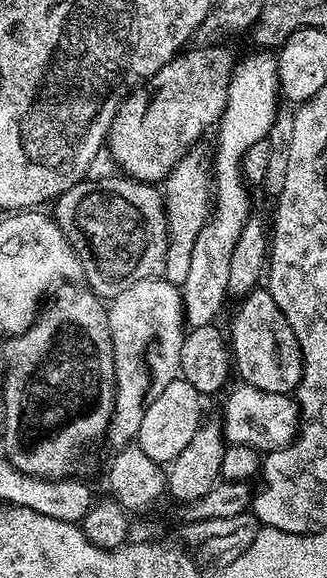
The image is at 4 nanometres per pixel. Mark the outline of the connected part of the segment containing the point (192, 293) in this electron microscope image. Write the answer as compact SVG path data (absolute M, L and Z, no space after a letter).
M254 50L248 54L244 60L240 59L235 65L234 72L231 73L231 90L227 98L227 105L223 111L222 116L219 118L217 125L217 133L219 137L215 140L215 156L213 152L213 211L211 218L207 224L201 230L201 234L197 236L197 242L193 246L193 250L186 257L187 260L187 273L183 276L183 282L181 281L181 289L183 293L183 314L186 318L186 327L188 329L196 328L197 326L205 326L206 324L215 324L218 321L218 316L223 312L223 303L228 303L229 297L227 287L229 286L229 266L232 265L233 250L237 244L238 238L241 236L242 227L245 226L246 222L253 215L253 209L251 209L251 196L247 193L249 188L248 181L243 179L243 169L245 167L245 150L249 150L253 146L253 142L261 142L267 139L267 135L271 133L271 127L275 121L276 112L280 111L281 108L281 93L279 90L279 62L278 59L270 51L267 50Z

